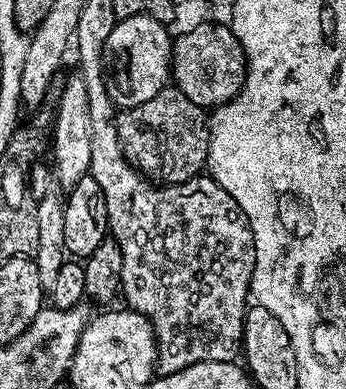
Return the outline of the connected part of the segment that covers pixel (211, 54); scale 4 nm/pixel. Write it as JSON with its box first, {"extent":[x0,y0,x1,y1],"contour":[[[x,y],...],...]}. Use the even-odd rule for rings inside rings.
{"extent":[172,22,247,110],"contour":[[[201,22],[172,41],[172,79],[176,89],[206,110],[229,103],[247,78],[247,57],[240,41],[226,23]]]}

